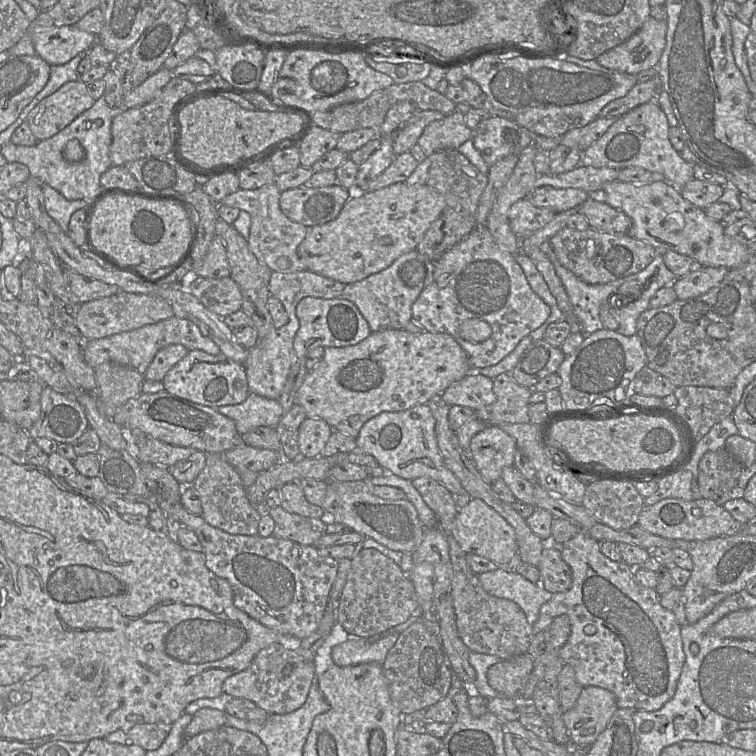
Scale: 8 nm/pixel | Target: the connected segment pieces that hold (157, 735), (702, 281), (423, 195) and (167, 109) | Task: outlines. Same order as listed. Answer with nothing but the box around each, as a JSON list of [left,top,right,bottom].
[[104,723,172,751],[673,267,728,300],[298,183,446,284],[110,77,196,166]]

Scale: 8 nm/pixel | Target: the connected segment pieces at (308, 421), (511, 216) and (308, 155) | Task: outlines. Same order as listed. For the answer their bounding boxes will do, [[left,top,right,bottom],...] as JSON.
[[298,418,333,458],[508,197,556,238],[299,125,340,167]]

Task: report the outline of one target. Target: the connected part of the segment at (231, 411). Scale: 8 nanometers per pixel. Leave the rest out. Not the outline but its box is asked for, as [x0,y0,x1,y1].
[216,392,284,436]

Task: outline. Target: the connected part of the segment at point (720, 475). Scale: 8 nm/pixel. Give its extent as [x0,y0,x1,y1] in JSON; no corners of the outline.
[698,448,743,501]

